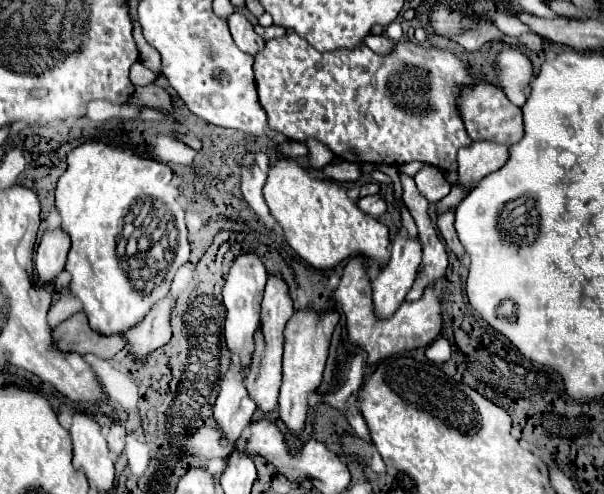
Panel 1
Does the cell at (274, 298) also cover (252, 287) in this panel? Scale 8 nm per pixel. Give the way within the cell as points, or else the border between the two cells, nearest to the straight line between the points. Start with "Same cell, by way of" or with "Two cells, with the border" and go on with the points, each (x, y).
Two cells, with the border (248, 373), (250, 372), (252, 359), (255, 353), (256, 333), (260, 326), (260, 309), (262, 299), (264, 296), (265, 286), (268, 280), (268, 275)

